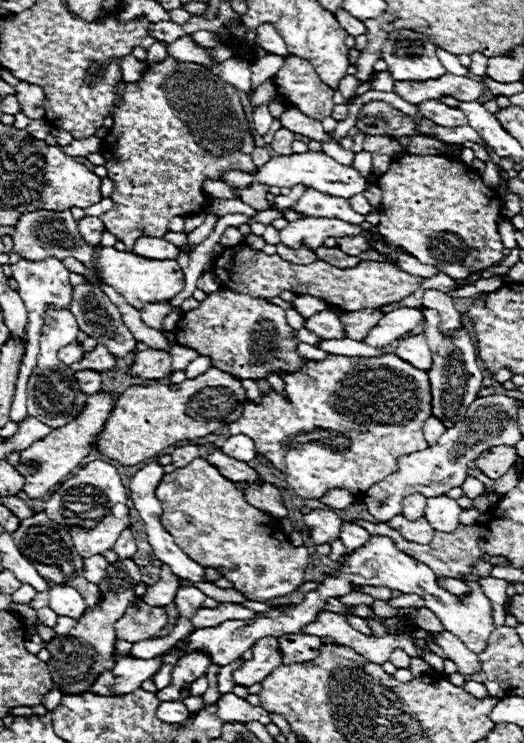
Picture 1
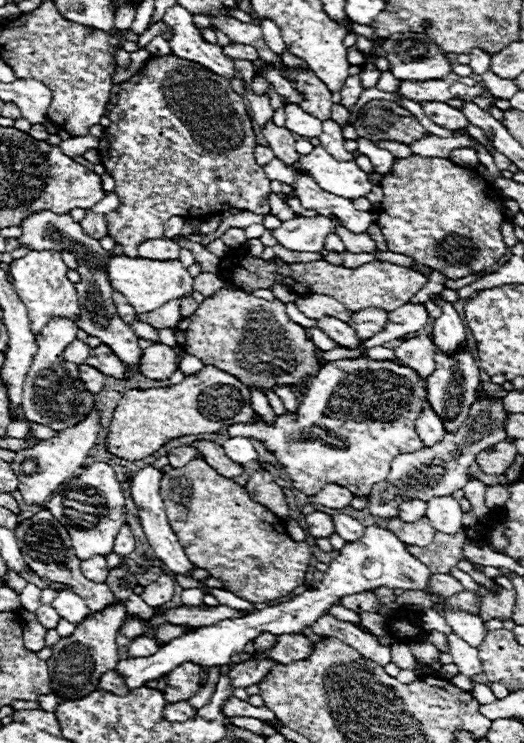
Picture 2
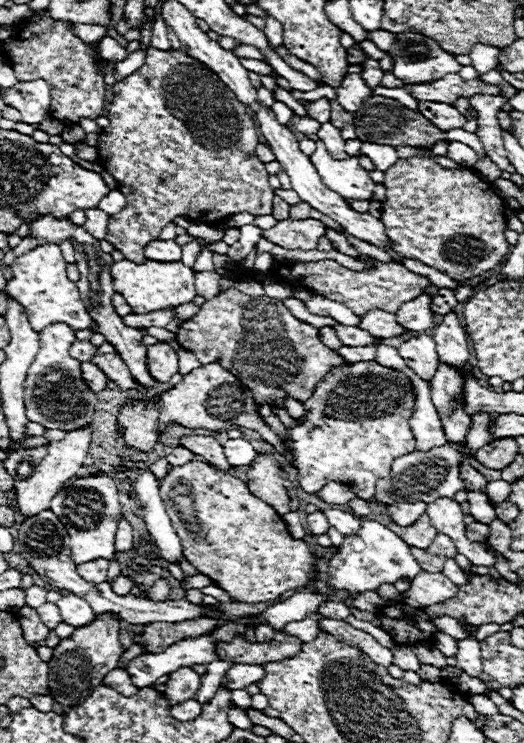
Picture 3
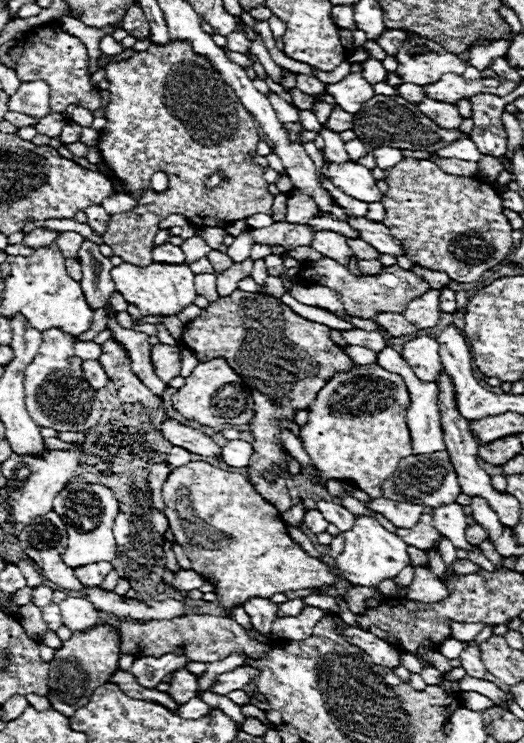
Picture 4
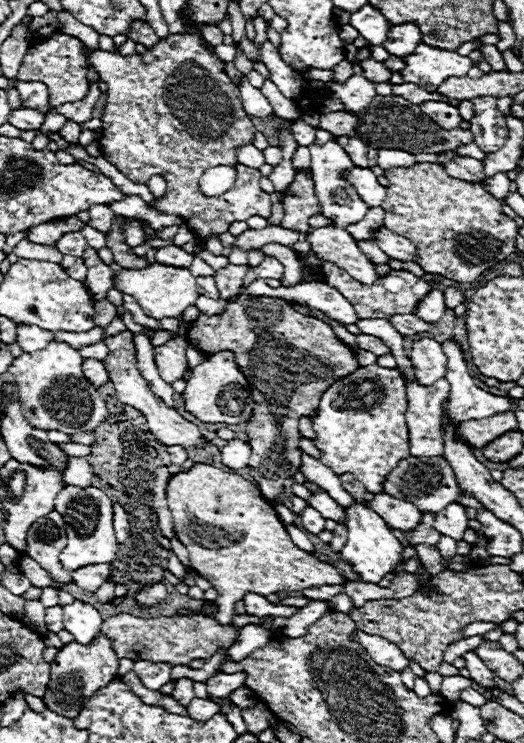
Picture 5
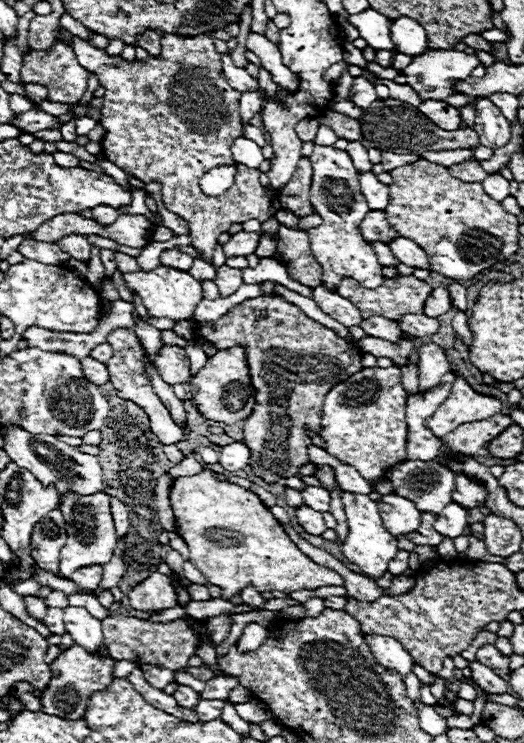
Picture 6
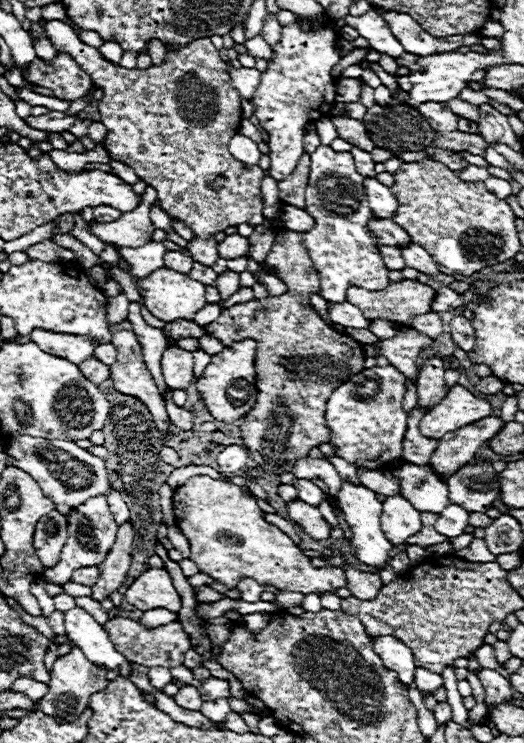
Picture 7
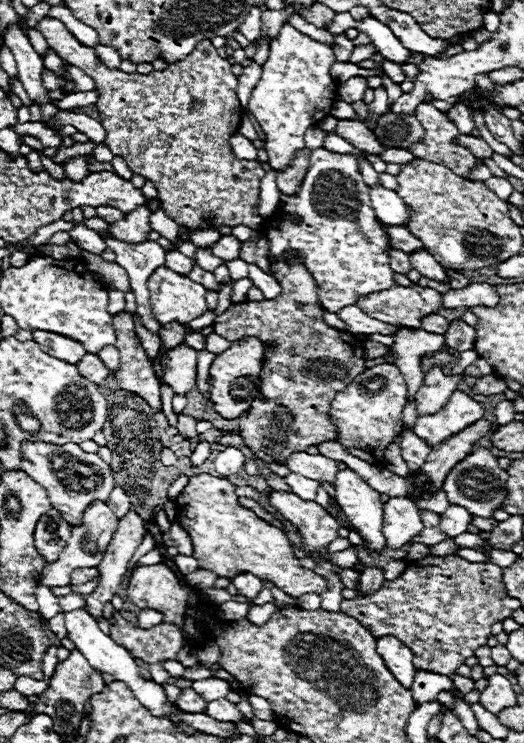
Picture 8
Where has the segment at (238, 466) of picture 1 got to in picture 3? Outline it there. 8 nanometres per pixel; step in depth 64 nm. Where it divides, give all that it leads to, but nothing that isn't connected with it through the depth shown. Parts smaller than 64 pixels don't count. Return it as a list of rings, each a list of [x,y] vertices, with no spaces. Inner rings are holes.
[[[184,436],[184,438],[180,438],[180,446],[188,448],[190,452],[194,452],[198,456],[204,456],[218,470],[226,472],[230,468],[222,446],[212,436]]]

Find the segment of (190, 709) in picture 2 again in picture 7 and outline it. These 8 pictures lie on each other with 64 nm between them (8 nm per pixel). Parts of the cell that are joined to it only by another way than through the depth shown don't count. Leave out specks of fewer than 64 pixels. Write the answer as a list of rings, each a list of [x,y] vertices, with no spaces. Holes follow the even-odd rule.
[[[220,698],[220,700],[214,700],[214,702],[204,702],[202,708],[200,708],[200,712],[202,712],[206,718],[214,720],[214,722],[224,722],[224,718],[232,712],[232,708],[230,708],[228,700]]]

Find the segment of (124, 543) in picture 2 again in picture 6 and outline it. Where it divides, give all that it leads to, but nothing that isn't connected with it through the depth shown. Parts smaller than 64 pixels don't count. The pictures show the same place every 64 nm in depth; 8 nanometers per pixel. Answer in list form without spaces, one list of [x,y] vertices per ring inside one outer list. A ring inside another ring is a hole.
[[[114,496],[110,498],[110,502],[112,502],[112,516],[114,516],[116,534],[122,536],[122,534],[128,532],[128,522],[130,522],[130,518],[128,518],[128,510],[126,510],[126,504],[120,502],[120,500],[114,498]]]

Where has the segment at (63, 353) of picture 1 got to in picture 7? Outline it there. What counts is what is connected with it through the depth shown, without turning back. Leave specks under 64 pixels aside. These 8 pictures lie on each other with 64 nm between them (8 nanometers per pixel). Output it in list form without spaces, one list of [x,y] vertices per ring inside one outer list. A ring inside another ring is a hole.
[[[100,344],[100,346],[96,346],[96,350],[94,350],[94,356],[100,360],[100,362],[106,362],[106,366],[112,366],[114,364],[114,360],[116,360],[116,348],[112,346],[112,344]]]

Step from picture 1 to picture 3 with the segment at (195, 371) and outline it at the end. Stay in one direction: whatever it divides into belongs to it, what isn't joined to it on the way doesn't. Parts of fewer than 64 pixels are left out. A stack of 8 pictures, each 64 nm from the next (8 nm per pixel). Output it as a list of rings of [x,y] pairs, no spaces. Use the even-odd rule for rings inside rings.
[[[184,348],[178,350],[178,356],[180,356],[180,374],[182,374],[182,376],[188,374],[188,372],[192,372],[194,368],[200,366],[200,362],[196,360],[196,356],[194,356],[192,352],[184,350]]]

